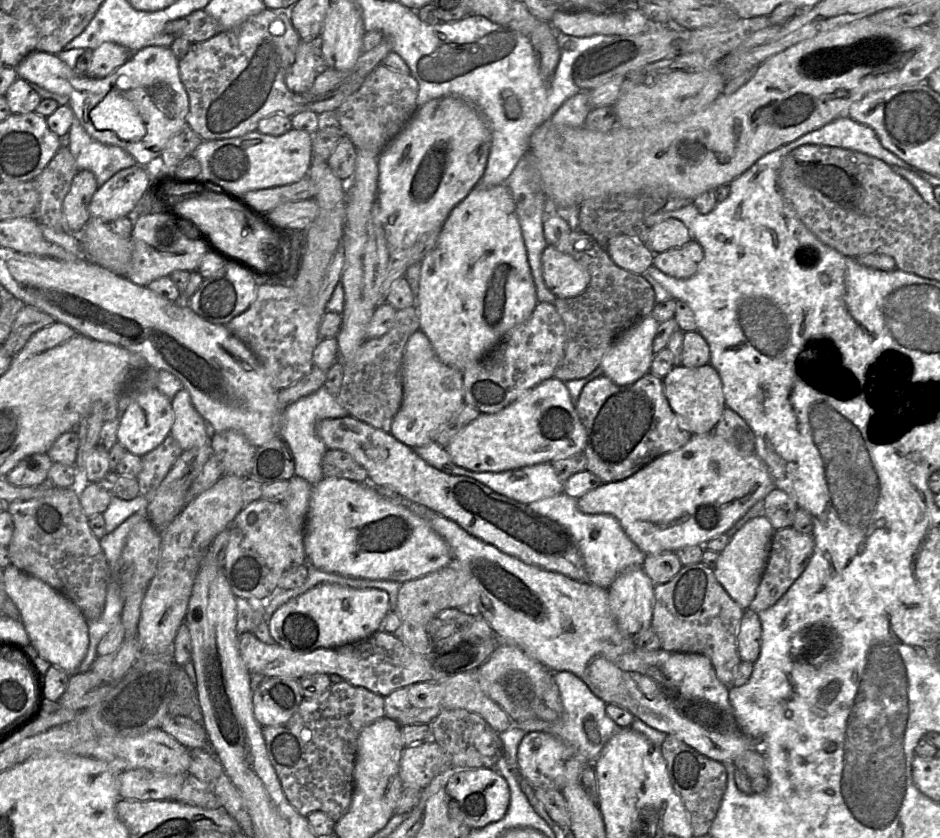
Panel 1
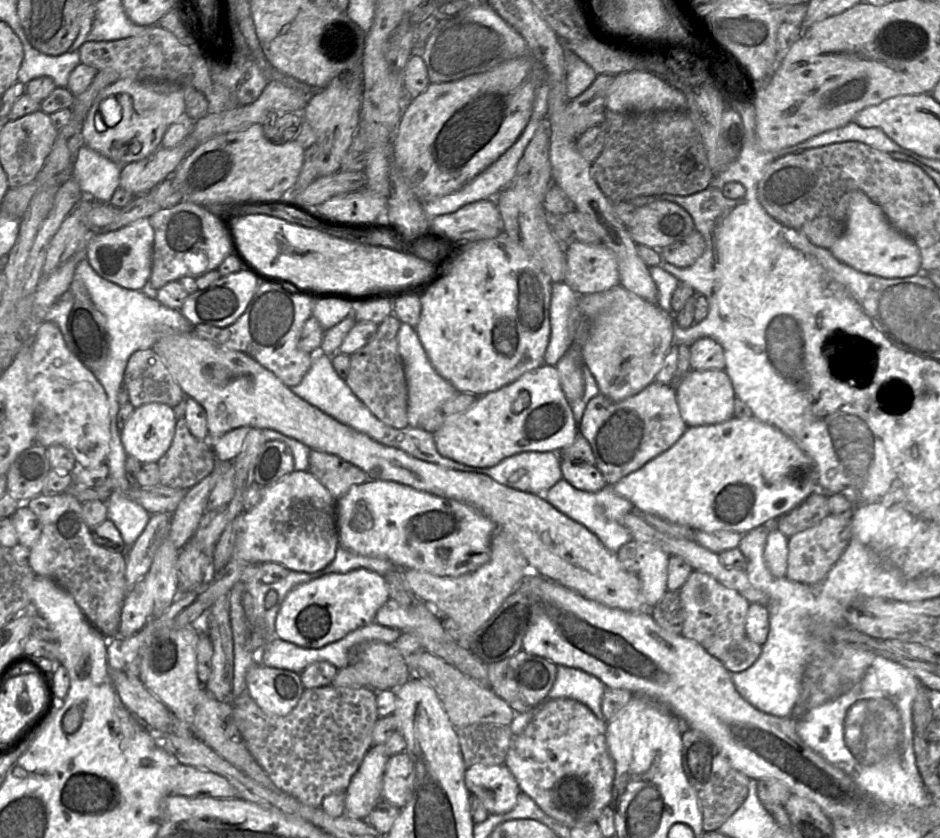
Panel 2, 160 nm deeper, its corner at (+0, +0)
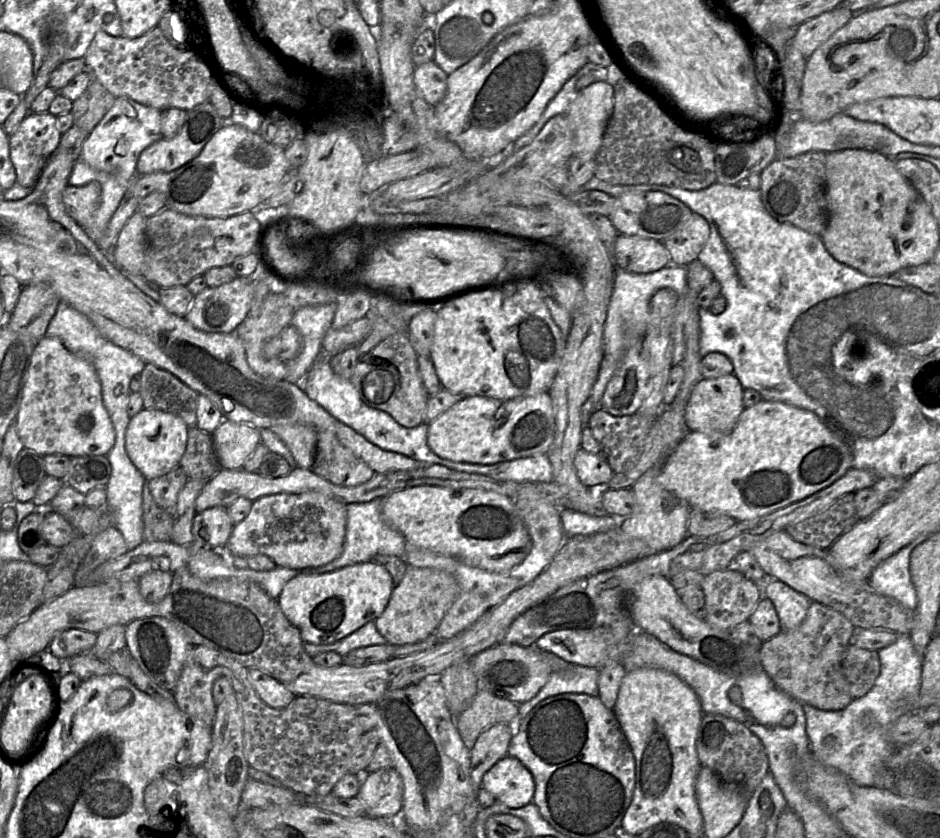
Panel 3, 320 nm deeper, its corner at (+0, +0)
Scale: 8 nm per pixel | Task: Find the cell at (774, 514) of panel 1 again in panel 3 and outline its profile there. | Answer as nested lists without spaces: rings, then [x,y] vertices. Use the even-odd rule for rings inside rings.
[[[855,492],[847,493],[821,512],[788,526],[785,530],[796,541],[820,549],[828,549],[858,521]]]

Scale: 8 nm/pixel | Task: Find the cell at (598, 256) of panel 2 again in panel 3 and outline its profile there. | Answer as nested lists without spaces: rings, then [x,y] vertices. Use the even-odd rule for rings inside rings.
[[[618,234],[615,240],[615,272],[649,273],[669,264],[669,254],[662,241]]]

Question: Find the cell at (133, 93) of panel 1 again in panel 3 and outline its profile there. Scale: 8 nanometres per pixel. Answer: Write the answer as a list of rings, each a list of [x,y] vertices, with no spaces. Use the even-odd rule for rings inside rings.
[[[117,97],[112,108],[104,115],[102,120],[89,133],[82,144],[80,159],[96,170],[105,171],[118,177],[121,182],[131,183],[137,175],[137,162],[140,154],[162,136],[161,120],[163,111],[127,97]],[[127,145],[127,152],[123,155],[116,152],[116,148]]]

